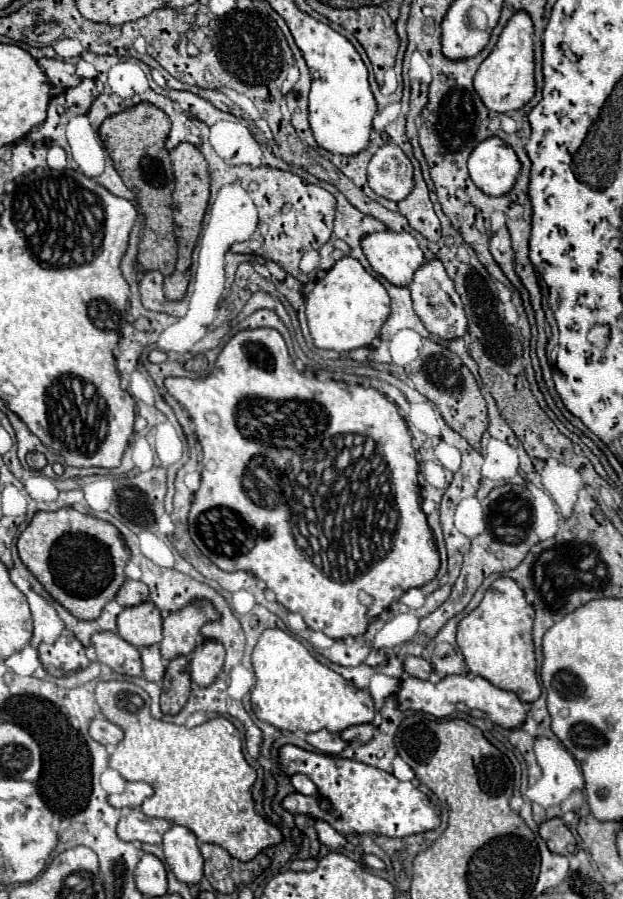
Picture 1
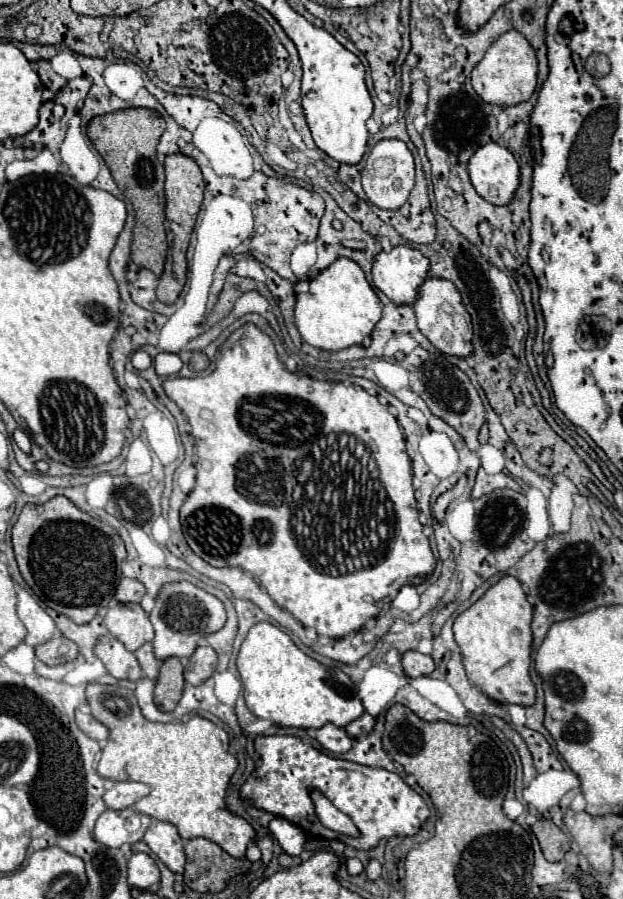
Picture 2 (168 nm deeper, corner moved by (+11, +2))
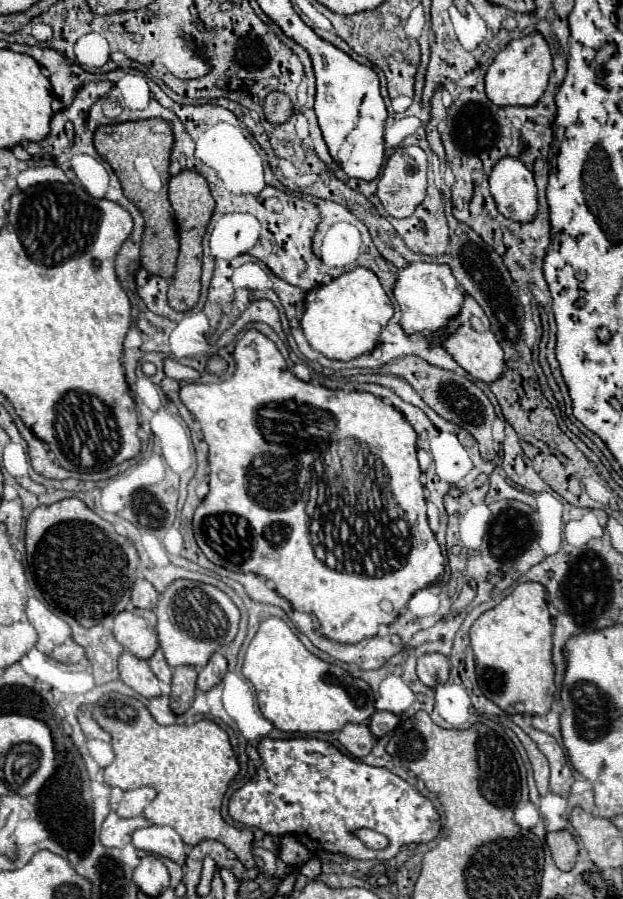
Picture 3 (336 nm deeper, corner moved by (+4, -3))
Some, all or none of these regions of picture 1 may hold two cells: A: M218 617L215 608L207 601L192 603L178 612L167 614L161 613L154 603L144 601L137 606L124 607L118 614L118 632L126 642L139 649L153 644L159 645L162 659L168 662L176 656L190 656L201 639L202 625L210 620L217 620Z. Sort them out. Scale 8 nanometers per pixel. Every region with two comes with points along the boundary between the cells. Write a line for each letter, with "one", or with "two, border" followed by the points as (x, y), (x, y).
A: two, border (164, 614), (161, 624), (162, 636), (159, 644)

